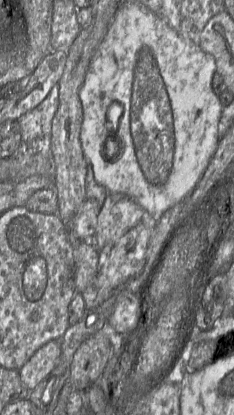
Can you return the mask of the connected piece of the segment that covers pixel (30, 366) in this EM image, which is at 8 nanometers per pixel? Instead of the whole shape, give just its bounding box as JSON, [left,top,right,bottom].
[18,340,61,391]

